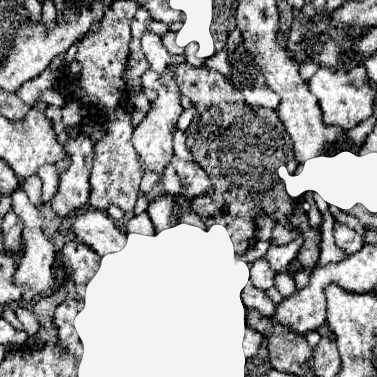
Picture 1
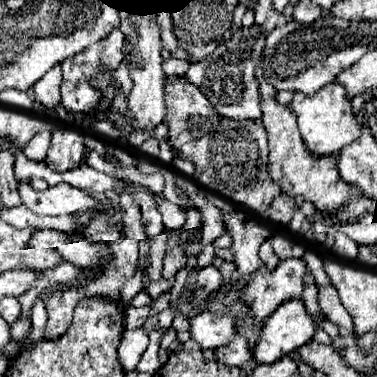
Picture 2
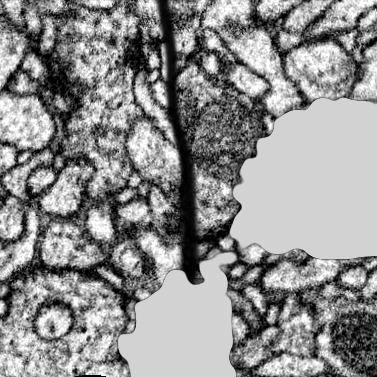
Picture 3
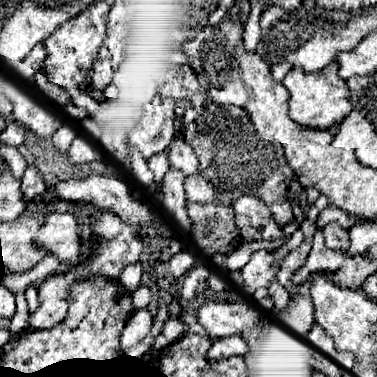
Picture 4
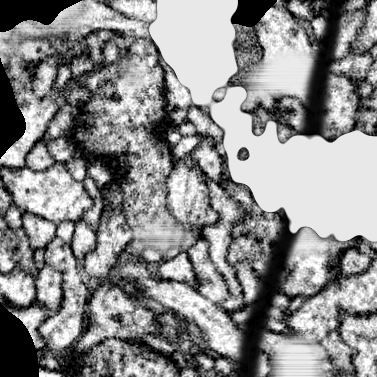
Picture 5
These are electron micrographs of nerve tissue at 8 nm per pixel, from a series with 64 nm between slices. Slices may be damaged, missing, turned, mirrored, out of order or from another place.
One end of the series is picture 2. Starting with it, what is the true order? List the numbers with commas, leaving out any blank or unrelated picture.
2, 4, 1, 5, 3

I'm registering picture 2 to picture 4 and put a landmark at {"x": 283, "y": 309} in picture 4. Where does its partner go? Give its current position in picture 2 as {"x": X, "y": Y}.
{"x": 309, "y": 289}

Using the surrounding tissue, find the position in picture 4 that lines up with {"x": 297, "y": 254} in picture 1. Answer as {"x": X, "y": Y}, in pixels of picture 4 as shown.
{"x": 288, "y": 258}

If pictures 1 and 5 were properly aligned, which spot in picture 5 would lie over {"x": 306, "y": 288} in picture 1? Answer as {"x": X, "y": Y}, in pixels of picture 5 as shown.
{"x": 309, "y": 305}

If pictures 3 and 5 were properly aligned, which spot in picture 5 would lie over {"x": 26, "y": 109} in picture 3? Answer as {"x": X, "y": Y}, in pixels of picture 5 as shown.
{"x": 55, "y": 184}

